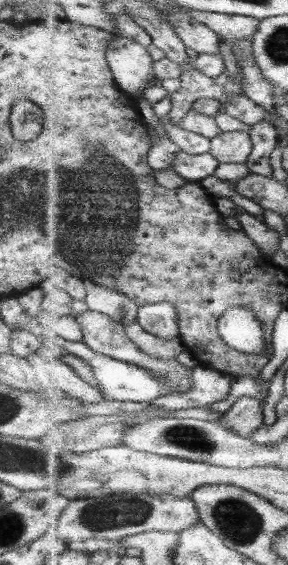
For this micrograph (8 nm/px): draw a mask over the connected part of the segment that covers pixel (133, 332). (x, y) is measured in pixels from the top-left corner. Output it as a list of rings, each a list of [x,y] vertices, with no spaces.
[[[138,321],[126,324],[125,329],[130,340],[135,342],[136,346],[142,349],[144,353],[150,354],[152,357],[176,359],[178,354],[187,350],[180,334],[174,339],[158,338],[154,334],[146,332],[146,329]]]

